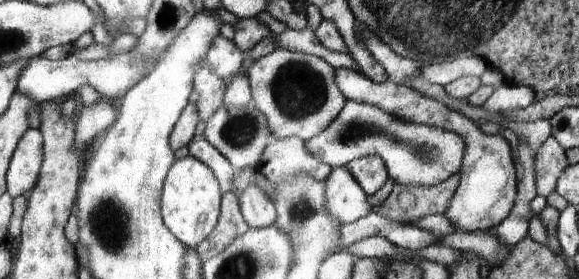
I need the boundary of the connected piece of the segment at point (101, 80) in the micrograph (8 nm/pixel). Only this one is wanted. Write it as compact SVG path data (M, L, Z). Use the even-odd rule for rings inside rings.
M119 53L110 59L96 61L82 61L80 56L68 56L64 59L48 60L38 56L28 61L26 69L22 72L21 79L18 80L16 93L28 93L34 97L38 104L48 103L48 101L57 101L60 97L66 97L69 94L76 95L78 87L90 85L104 99L119 100L128 91L130 91L142 77L146 77L156 63L148 63L142 59L134 59L130 53Z

